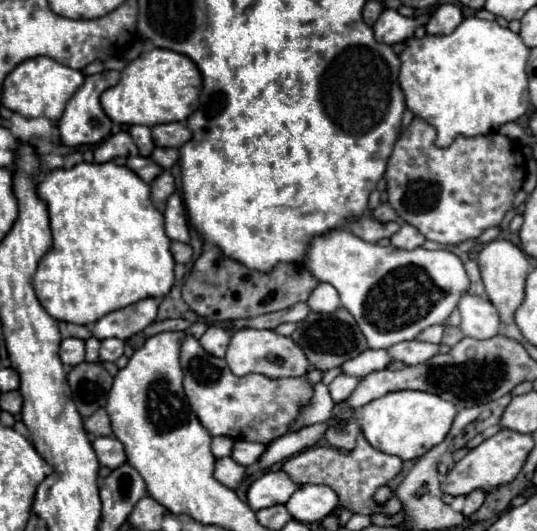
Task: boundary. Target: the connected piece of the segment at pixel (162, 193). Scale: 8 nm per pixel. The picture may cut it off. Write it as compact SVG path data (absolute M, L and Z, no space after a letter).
M163 171L153 183L151 183L151 201L157 207L157 211L165 211L165 201L169 199L169 195L175 191L173 185L173 177L169 171Z

